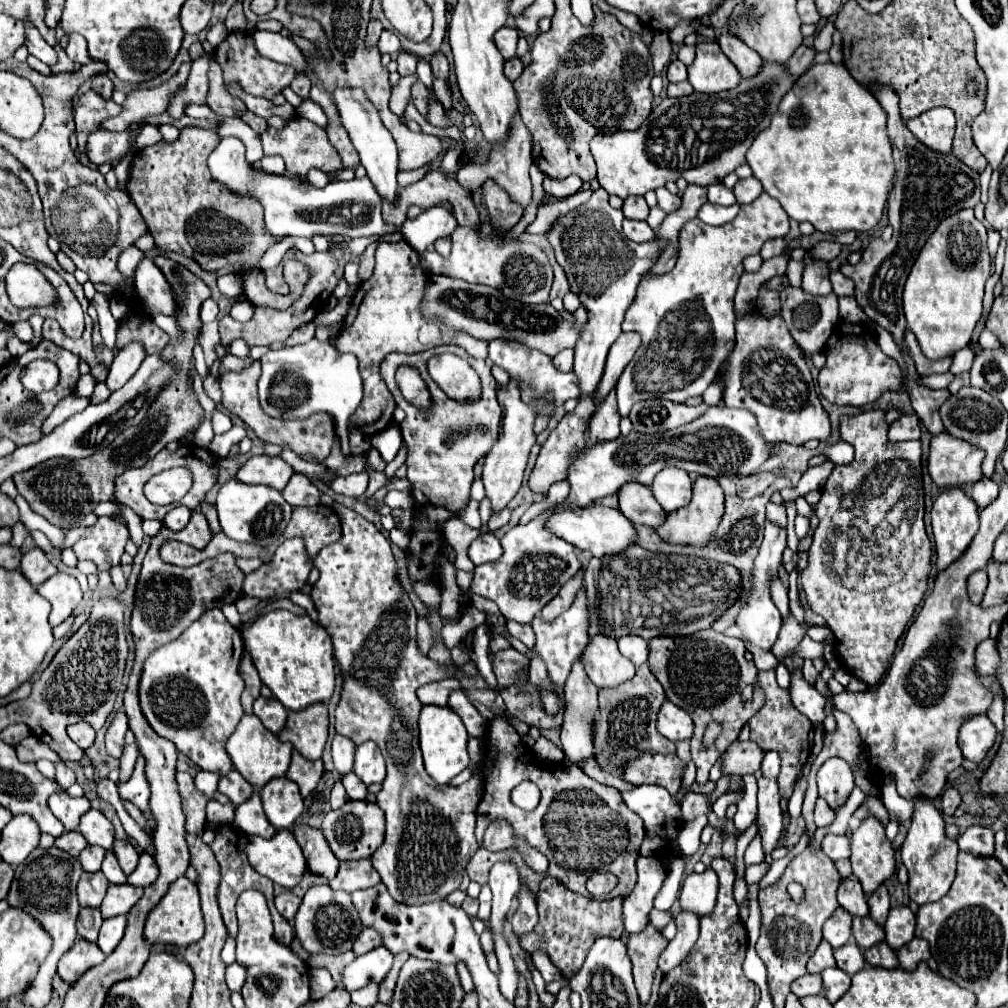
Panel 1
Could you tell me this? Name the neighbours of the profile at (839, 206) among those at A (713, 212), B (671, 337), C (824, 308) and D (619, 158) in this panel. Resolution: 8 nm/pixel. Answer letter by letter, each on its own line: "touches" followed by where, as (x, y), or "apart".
A: apart
B: touches (779, 204)
C: apart
D: touches (769, 123)

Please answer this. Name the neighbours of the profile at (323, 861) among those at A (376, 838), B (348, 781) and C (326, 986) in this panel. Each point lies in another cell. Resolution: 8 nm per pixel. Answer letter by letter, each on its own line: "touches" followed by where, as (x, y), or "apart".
A: touches (328, 846)
B: apart
C: apart

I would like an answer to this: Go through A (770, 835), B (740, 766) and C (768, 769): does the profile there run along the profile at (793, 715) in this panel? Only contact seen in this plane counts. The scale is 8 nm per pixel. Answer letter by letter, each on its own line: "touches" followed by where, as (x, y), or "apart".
A: touches (778, 787)
B: touches (757, 745)
C: touches (779, 758)

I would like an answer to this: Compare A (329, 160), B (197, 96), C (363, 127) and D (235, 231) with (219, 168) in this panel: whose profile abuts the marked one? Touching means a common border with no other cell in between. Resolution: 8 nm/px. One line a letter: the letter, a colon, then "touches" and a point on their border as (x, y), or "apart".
A: touches (295, 176)
B: apart
C: touches (375, 187)
D: touches (238, 194)

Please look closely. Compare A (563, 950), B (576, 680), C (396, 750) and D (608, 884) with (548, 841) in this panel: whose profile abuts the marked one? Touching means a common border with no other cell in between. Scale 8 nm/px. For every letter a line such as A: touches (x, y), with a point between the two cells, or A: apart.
A: touches (566, 886)
B: touches (571, 763)
C: touches (475, 821)
D: touches (601, 871)

